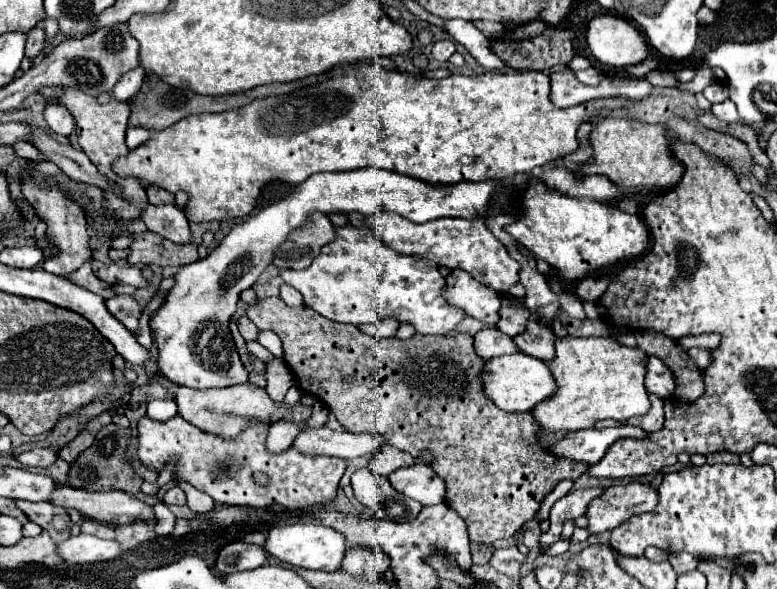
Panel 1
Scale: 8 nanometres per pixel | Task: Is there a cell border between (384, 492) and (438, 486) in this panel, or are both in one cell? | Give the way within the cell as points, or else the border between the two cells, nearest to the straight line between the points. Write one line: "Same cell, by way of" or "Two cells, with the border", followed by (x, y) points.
Two cells, with the border (388, 478), (389, 484), (397, 492), (417, 500), (424, 507)

